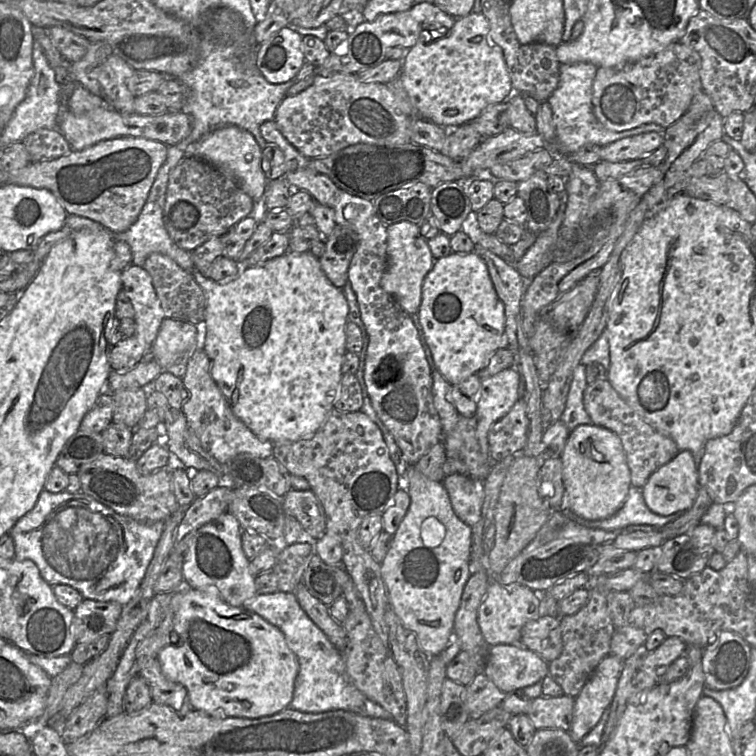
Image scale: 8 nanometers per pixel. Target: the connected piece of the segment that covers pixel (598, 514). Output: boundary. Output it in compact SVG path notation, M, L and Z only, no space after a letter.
M595 424L577 426L562 452L566 506L587 520L602 520L614 515L624 504L631 487L631 474L619 436Z

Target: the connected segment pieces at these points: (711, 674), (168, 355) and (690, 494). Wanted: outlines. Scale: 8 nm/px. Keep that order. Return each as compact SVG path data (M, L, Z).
M722 631L717 639L703 650L702 670L705 686L713 690L725 690L737 687L745 679L751 662L751 646L731 631Z
M164 318L152 350L154 360L163 368L182 378L186 364L197 348L196 326L177 319Z
M683 450L651 474L642 487L642 494L646 505L653 513L669 516L689 510L695 502L699 487L696 457L689 450Z

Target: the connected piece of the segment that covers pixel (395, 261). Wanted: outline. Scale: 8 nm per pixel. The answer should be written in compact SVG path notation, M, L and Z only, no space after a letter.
M401 221L387 226L388 265L380 283L381 287L409 314L419 311L423 281L435 261L427 241L422 236L419 225L412 222Z

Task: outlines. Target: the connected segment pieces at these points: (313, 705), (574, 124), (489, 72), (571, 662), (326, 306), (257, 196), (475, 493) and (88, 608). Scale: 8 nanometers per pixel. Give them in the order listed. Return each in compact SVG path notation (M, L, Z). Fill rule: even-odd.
M276 591L271 594L257 594L255 597L246 600L242 608L256 613L279 628L285 637L287 646L298 659L299 671L294 682L290 708L306 713L345 710L361 716L392 720L388 711L367 698L350 681L342 653L335 648L325 633L309 618L299 605L293 592Z
M586 62L575 63L575 64L560 64L558 86L547 100L552 110L553 120L556 126L557 139L553 144L553 146L545 146L545 147L550 147L550 150L553 153L553 157L569 157L574 152L576 152L580 147L586 144L597 144L600 146L606 146L619 139L623 139L626 137L631 137L647 132L660 133L664 138L665 128L654 123L644 124L622 132L614 132L606 129L598 121L598 119L596 118L593 112L592 84L595 78L596 70L597 70L596 66Z
M471 12L464 17L457 18L452 29L442 38L435 40L429 44L417 43L414 47L409 49L406 52L405 57L403 58L403 66L399 77L401 78L403 87L407 92L412 104L416 107L422 119L428 120L434 124L443 127L447 135L449 132L455 131L459 126L465 123L469 123L477 118L486 107L504 102L514 93L502 49L491 40L490 26L487 19L482 13Z
M592 588L589 600L576 614L560 615L563 649L558 658L548 663L549 675L557 682L563 693L575 698L586 684L600 661L610 654L610 642L614 625L607 606L607 592Z
M287 251L281 256L267 260L261 264L242 267L234 278L225 282L216 282L206 278L197 269L192 271L194 280L202 288L205 295L206 338L204 351L210 360L210 374L228 402L234 415L239 418L258 438L278 441L298 441L312 437L322 426L336 402L342 380L342 365L346 353L345 327L348 322L349 307L342 288L334 286L324 273L319 258L310 251Z
M235 125L219 127L199 141L189 144L185 150L185 157L195 157L209 163L235 180L255 202L260 200L265 193L268 179L262 169L263 150L247 130Z
M460 473L443 480L455 514L467 525L475 525L481 518L484 500L484 482Z
M83 599L73 610L72 634L76 644L91 643L103 635L111 635L122 612L117 602Z

